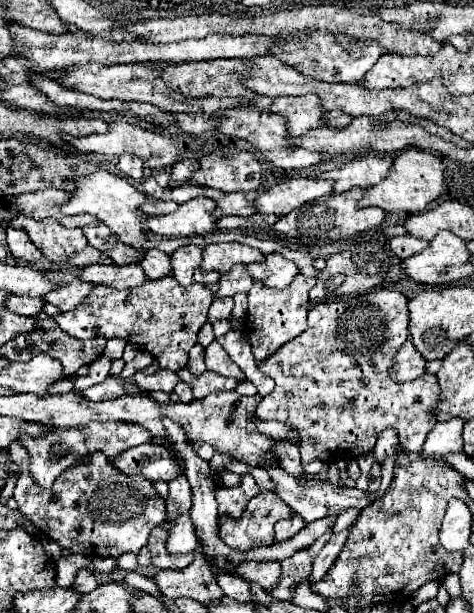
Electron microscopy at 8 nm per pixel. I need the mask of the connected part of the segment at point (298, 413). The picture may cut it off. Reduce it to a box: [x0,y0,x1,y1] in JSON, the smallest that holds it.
[256,288,440,466]

